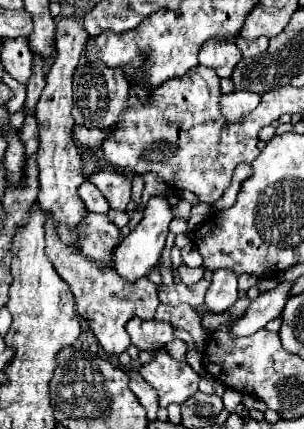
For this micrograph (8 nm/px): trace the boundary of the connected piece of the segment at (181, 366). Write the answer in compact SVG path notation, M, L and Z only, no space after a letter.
M165 348L155 358L141 366L139 374L157 390L159 406L167 408L171 402L183 404L199 390L201 376L181 360L175 360Z

